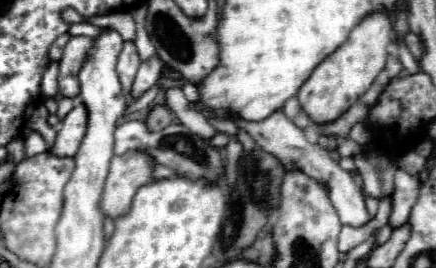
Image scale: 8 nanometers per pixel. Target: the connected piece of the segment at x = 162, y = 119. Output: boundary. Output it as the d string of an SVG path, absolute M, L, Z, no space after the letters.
M153 106L149 116L147 116L147 126L149 130L163 130L173 122L173 112L167 106Z

